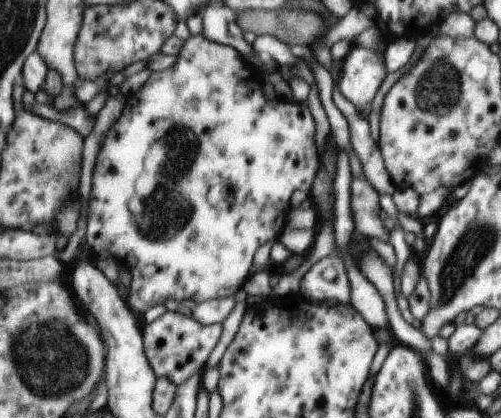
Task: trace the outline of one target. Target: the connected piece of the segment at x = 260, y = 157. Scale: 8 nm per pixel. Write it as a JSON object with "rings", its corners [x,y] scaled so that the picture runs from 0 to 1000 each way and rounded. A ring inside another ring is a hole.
{"rings":[[[399,81],[373,91],[353,134],[353,146],[345,151],[341,160],[321,170],[301,170],[297,187],[271,222],[251,222],[250,232],[244,237],[244,268],[238,282],[222,297],[210,318],[210,344],[206,344],[206,349],[202,349],[202,359],[198,359],[198,368],[202,368],[202,373],[190,373],[186,416],[182,416],[180,423],[180,459],[172,486],[172,526],[168,545],[170,589],[178,589],[182,598],[190,603],[192,612],[202,612],[202,605],[214,603],[214,612],[226,615],[238,632],[250,636],[255,656],[259,658],[259,679],[251,708],[253,725],[259,727],[261,744],[267,749],[277,749],[281,756],[301,734],[321,727],[325,730],[325,718],[333,715],[343,715],[357,722],[363,718],[383,718],[393,727],[405,722],[405,718],[421,720],[427,715],[465,711],[467,703],[477,696],[477,689],[481,689],[481,679],[485,679],[485,670],[493,665],[493,656],[497,656],[497,641],[501,641],[501,617],[505,617],[509,598],[513,598],[521,584],[529,584],[535,574],[553,569],[557,565],[557,555],[561,555],[561,545],[569,541],[569,517],[573,517],[573,507],[577,507],[577,469],[585,464],[585,455],[593,455],[593,450],[597,450],[597,455],[617,459],[621,435],[625,435],[629,411],[633,411],[633,368],[629,368],[629,344],[625,344],[625,282],[621,282],[621,273],[617,273],[617,263],[613,263],[613,254],[609,254],[609,249],[581,249],[581,244],[533,239],[521,220],[525,203],[521,177],[515,175],[503,156],[497,156],[493,148],[485,146],[481,134],[475,132],[475,124],[465,115],[419,100],[417,96],[405,91],[405,86],[399,86]],[[281,344],[289,349],[289,359],[293,359],[293,354],[301,359],[301,349],[305,349],[305,354],[309,354],[309,349],[317,349],[317,359],[321,359],[321,364],[313,364],[313,368],[317,368],[317,383],[313,383],[313,388],[305,388],[305,392],[297,392],[297,383],[281,383]],[[433,440],[453,440],[461,455],[461,459],[441,459],[441,464],[437,464],[437,474],[445,474],[445,478],[437,483],[441,493],[437,493],[437,488],[433,488],[433,493],[429,493],[429,488],[417,488],[411,478],[411,464],[417,450],[421,450],[421,445],[433,445]]]}

